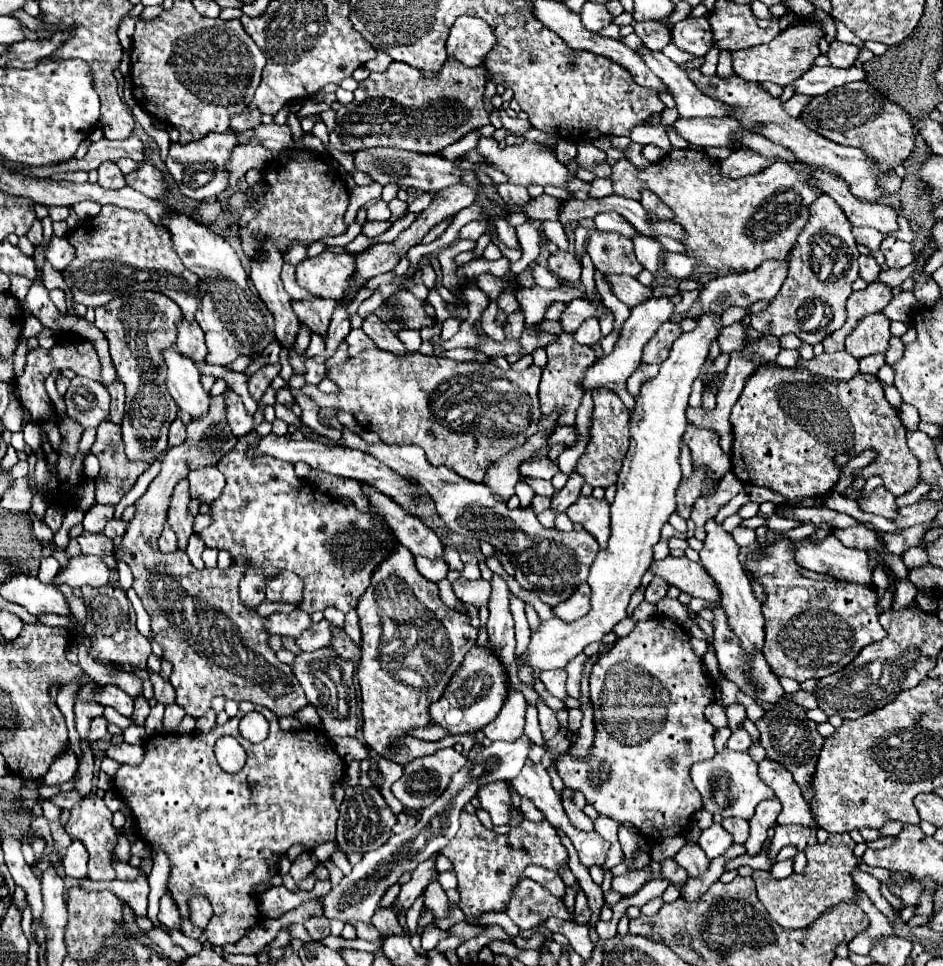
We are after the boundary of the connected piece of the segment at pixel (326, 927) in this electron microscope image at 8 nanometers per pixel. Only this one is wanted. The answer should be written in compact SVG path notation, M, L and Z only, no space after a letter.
M310 917L304 921L304 927L314 941L322 941L330 935L330 921L326 917Z

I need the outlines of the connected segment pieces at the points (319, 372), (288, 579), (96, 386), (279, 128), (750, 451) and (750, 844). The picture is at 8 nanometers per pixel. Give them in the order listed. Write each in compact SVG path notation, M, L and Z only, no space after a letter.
M308 357L306 363L308 363L308 365L306 365L306 375L304 375L304 379L306 379L308 383L312 383L312 385L318 385L318 383L326 377L326 367L320 365L320 363L316 363L312 357Z
M282 571L280 575L268 579L266 599L268 601L286 601L286 603L298 603L302 599L302 581L298 575L290 571Z
M74 377L66 391L66 413L74 417L84 429L98 427L110 413L108 389L88 377Z
M258 125L256 129L238 133L238 145L248 143L250 139L260 139L260 143L266 145L266 149L274 151L284 151L292 145L292 133L288 125Z
M762 365L750 375L746 387L732 407L730 423L734 429L734 453L732 453L732 471L744 483L768 487L790 501L796 499L824 499L836 487L842 467L836 465L836 455L860 455L866 449L872 449L876 457L870 465L856 469L854 477L872 477L878 475L884 481L884 487L894 493L894 497L902 497L912 491L920 483L920 469L916 457L912 457L906 445L906 427L900 421L898 409L894 409L886 399L882 385L876 375L856 375L850 381L826 379L820 375L812 375L810 371L782 369L778 365Z
M772 797L772 799L768 799L768 801L762 801L762 803L756 807L756 813L754 813L754 817L750 819L750 837L748 837L748 841L744 843L750 855L760 853L762 843L766 841L766 831L768 831L770 825L776 823L776 817L778 817L780 809L782 809L782 805L780 805L780 799L778 799L778 797Z

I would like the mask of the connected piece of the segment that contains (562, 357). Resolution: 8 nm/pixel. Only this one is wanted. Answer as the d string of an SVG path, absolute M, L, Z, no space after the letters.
M562 333L558 337L558 343L550 345L546 349L548 353L548 365L544 367L542 371L542 381L540 381L540 389L538 389L538 397L540 397L540 409L544 415L552 413L552 409L556 407L562 407L562 415L560 415L560 421L558 425L574 425L574 415L576 415L576 409L582 401L582 389L580 389L580 381L582 381L582 375L584 371L596 361L596 355L594 355L594 349L592 347L584 347L584 345L578 345L572 335L568 333Z

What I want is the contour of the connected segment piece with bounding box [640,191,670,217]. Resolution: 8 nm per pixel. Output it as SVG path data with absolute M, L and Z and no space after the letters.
M642 193L644 197L644 201L640 201L646 209L650 209L650 211L656 211L656 215L662 215L662 217L670 217L670 211L668 211L668 207L662 207L662 203L658 203L658 199L652 195L652 193Z

